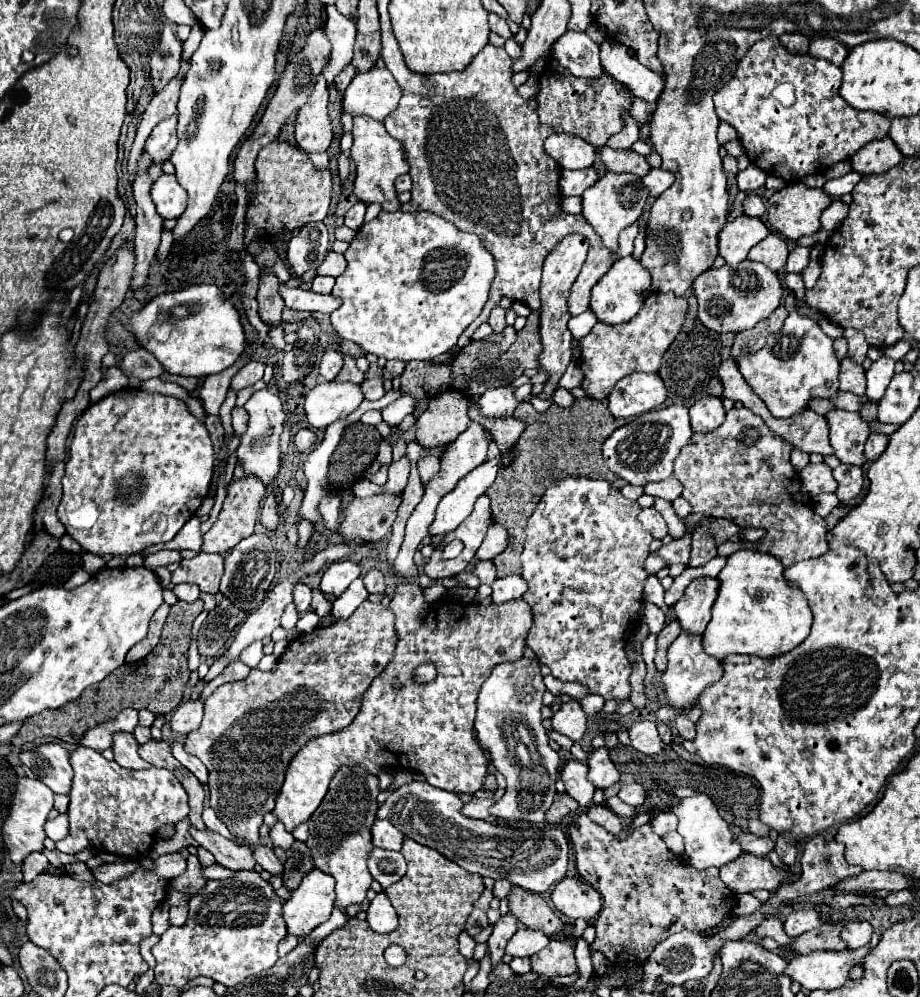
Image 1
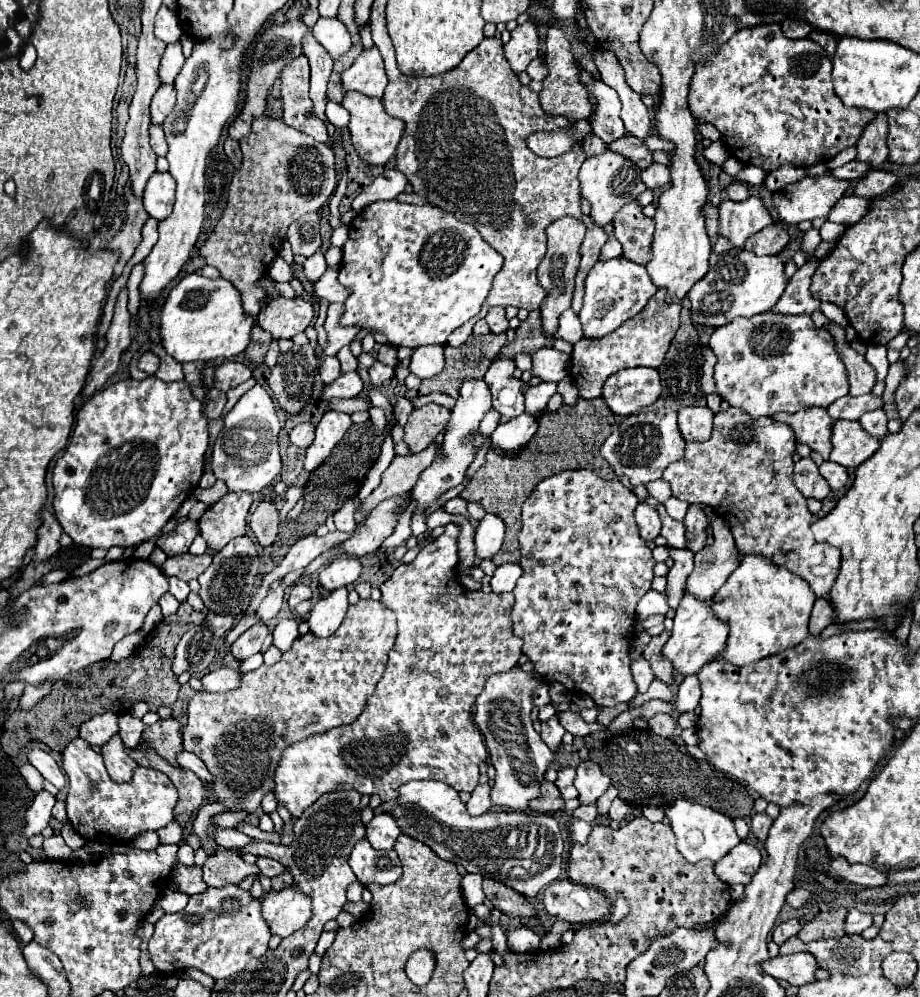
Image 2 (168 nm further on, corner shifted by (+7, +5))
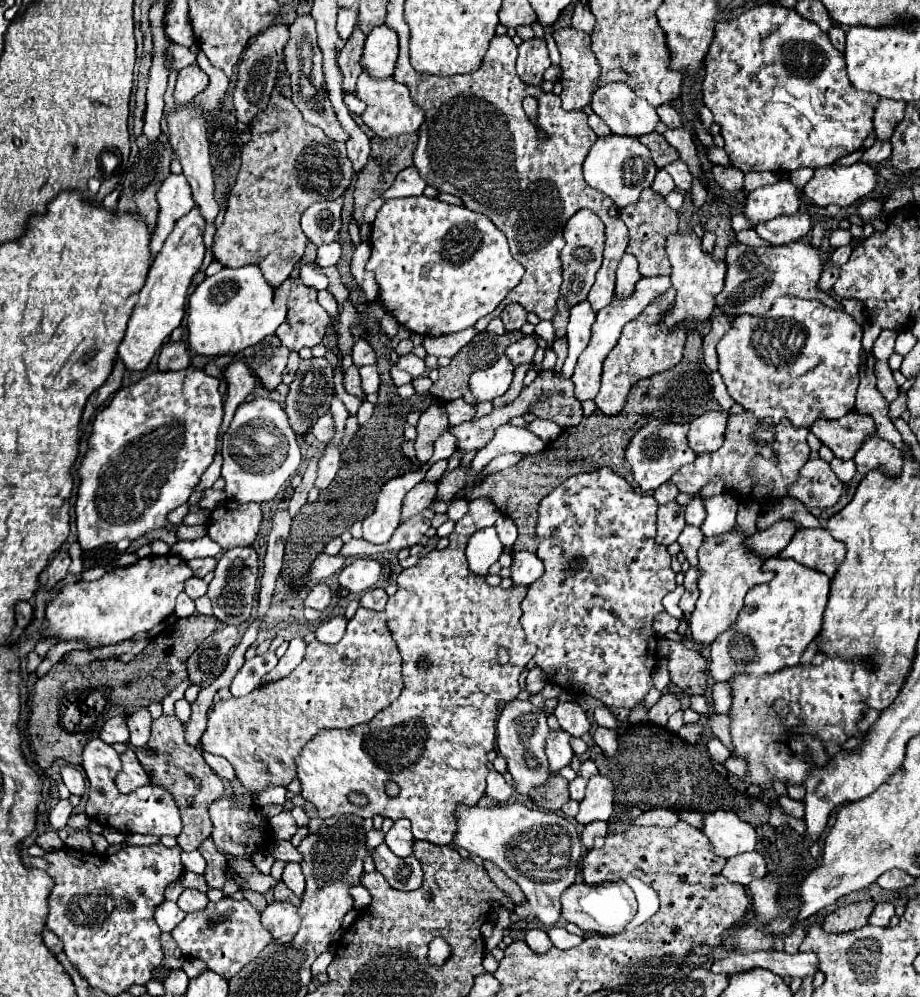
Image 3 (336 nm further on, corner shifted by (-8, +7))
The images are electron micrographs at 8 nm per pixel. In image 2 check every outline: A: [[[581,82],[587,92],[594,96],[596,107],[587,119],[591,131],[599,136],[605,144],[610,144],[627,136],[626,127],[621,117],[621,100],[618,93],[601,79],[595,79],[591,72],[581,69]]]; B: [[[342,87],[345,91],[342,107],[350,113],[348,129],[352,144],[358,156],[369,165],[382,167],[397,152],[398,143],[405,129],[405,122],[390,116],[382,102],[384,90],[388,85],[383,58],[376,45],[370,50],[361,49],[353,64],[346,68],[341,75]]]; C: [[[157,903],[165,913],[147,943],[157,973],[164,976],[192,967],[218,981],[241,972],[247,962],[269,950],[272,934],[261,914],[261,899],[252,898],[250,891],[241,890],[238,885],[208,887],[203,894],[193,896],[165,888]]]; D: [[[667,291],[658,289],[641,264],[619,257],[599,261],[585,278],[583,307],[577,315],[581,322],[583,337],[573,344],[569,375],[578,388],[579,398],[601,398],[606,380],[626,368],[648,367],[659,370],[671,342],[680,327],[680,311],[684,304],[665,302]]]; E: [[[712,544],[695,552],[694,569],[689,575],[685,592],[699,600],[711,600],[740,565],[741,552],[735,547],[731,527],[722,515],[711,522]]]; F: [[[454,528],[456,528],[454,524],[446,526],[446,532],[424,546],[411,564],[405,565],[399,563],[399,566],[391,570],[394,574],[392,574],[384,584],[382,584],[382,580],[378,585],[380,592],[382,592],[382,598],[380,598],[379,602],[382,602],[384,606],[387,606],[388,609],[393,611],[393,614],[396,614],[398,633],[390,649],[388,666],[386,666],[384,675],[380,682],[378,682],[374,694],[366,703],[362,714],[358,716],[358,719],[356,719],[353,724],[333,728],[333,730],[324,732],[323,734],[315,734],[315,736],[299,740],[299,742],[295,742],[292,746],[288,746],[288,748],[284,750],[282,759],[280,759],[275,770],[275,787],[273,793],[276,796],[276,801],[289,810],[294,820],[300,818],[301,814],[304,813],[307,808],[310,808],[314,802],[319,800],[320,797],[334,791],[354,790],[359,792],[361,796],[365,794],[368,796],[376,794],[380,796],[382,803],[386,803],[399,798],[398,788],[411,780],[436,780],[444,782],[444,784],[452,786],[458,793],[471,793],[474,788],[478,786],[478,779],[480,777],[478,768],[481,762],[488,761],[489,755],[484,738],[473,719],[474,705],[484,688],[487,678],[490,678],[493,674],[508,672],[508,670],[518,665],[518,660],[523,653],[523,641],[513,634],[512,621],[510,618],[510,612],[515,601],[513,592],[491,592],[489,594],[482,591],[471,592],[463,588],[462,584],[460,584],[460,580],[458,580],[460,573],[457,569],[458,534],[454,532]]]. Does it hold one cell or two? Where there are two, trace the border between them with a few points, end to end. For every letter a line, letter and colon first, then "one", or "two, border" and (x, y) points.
A: one
B: two, border (345, 91), (350, 89), (359, 90), (365, 95), (381, 99)
C: two, border (190, 896), (184, 907), (175, 912), (165, 913)
D: two, border (659, 289), (641, 310), (626, 319), (615, 330), (606, 333), (602, 337), (583, 337)
E: one
F: one

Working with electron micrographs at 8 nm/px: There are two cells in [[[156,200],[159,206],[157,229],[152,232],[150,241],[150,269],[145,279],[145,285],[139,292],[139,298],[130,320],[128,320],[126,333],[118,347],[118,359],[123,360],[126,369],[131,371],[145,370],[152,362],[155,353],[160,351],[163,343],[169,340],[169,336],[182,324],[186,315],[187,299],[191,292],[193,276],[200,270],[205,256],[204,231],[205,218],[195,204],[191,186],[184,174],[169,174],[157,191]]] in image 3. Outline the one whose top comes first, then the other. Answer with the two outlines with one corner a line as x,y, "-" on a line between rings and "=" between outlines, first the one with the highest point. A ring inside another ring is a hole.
169,174
157,191
159,206
157,229
152,232
150,241
150,261
154,261
165,245
165,241
177,220
191,212
195,201
191,186
184,174
=
196,205
189,214
177,220
163,249
150,263
145,285
139,292
137,304
127,323
126,333
118,347
118,359
123,360
126,369
144,371
152,362
155,353
160,351
163,343
169,340
173,330
184,321
187,299
192,288
191,279
200,270
205,256
206,246
203,239
205,228
205,218

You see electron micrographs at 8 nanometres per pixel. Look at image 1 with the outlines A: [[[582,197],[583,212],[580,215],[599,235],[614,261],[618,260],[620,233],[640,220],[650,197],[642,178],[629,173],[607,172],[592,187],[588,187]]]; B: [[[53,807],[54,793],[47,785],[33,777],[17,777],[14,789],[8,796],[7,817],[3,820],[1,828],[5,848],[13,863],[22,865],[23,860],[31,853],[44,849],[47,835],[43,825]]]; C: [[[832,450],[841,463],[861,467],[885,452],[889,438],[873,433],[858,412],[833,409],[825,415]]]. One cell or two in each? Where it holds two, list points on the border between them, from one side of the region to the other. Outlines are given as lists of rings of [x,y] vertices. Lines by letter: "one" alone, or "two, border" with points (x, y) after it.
A: one
B: one
C: two, border (872, 432), (866, 438), (863, 445), (865, 462)

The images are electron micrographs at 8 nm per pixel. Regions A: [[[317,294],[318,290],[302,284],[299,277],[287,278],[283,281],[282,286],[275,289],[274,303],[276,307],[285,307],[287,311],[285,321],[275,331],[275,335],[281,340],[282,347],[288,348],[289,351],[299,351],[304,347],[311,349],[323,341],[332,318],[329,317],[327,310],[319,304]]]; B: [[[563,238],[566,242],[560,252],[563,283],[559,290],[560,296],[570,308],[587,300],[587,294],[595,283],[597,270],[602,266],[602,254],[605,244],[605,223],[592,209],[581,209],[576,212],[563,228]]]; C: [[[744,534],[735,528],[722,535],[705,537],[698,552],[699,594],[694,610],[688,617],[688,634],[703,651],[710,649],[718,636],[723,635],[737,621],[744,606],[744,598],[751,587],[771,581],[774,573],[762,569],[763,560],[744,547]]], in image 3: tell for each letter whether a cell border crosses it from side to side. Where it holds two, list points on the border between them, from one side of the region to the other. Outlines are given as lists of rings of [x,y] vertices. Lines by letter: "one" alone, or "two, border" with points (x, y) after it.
A: one
B: one
C: one

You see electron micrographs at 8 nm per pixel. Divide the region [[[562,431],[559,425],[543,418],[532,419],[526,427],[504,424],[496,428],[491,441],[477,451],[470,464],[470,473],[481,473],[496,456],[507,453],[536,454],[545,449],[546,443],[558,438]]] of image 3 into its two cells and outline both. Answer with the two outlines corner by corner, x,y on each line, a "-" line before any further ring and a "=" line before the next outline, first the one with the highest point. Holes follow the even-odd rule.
534,417
534,419
526,425
526,431
538,436
543,443
549,443
558,438
562,428
555,424
555,422
552,422
552,420
=
504,424
496,428
491,441
488,441
485,447
477,451
475,458
470,464
470,473
481,473
496,456
507,453
519,453
523,455
536,454
545,449
546,443
543,443
538,436
526,431
526,427

